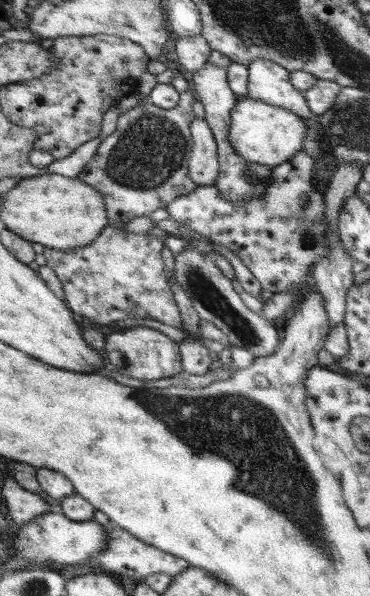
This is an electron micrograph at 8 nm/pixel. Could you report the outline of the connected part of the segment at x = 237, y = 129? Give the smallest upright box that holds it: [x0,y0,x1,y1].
[230,97,307,167]

